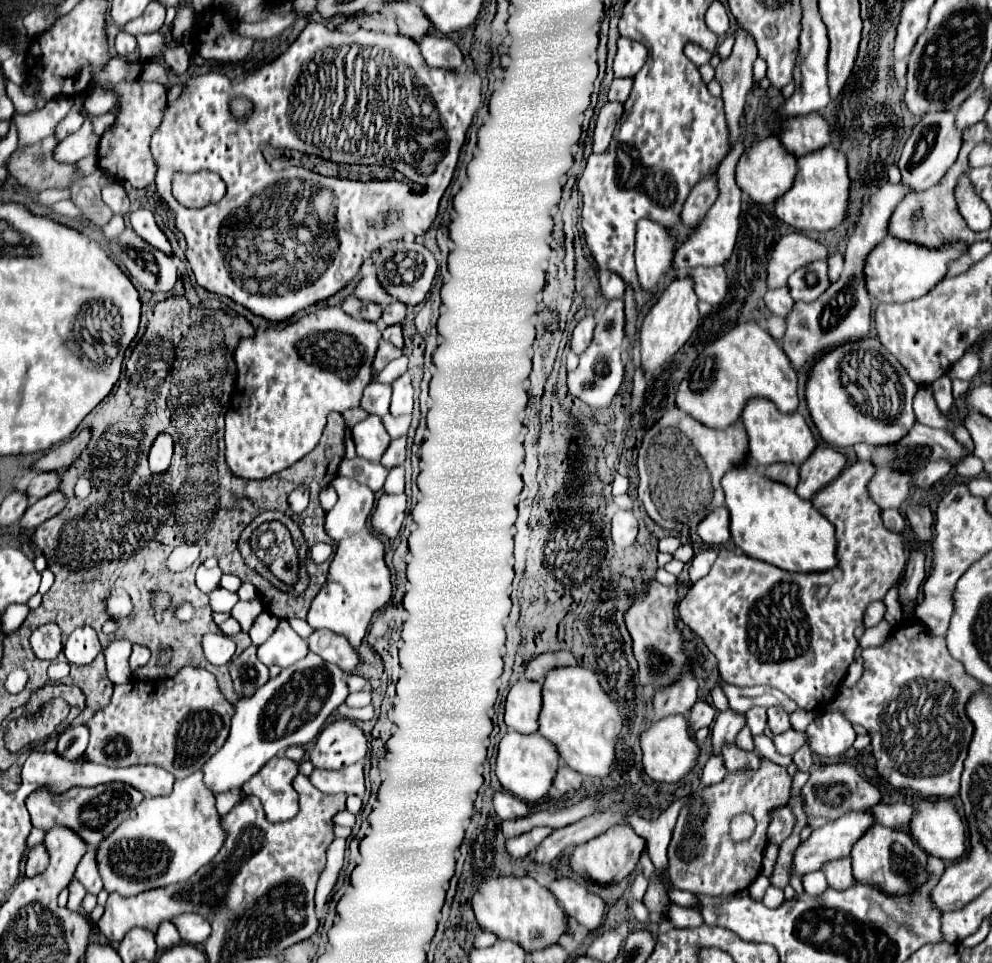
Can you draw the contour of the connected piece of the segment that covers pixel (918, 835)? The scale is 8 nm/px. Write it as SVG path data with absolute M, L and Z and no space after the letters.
M913 798L913 818L909 822L911 836L917 840L917 844L931 856L943 858L943 860L957 860L965 852L965 826L961 822L961 816L951 800L921 800Z

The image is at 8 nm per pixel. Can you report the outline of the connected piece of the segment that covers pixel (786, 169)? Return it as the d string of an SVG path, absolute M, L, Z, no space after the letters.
M767 136L759 142L753 142L751 146L745 148L745 152L741 154L737 168L735 168L735 180L737 186L747 192L751 196L751 200L759 202L759 204L771 204L775 198L779 198L781 194L785 194L785 190L789 190L793 186L793 178L797 174L797 162L795 156L789 154L781 142L773 136Z

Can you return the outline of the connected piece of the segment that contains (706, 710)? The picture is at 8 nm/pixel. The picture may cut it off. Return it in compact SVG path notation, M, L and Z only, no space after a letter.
M697 700L689 712L689 726L691 730L697 732L703 726L711 726L713 718L715 718L715 708L705 700Z

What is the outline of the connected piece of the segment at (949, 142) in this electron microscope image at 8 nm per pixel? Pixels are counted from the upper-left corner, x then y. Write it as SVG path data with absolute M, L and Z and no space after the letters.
M955 110L929 112L913 128L899 160L901 184L909 186L911 192L929 190L929 186L935 186L945 176L945 170L949 170L949 166L957 160L961 148L961 134L955 130L953 120L955 120Z

